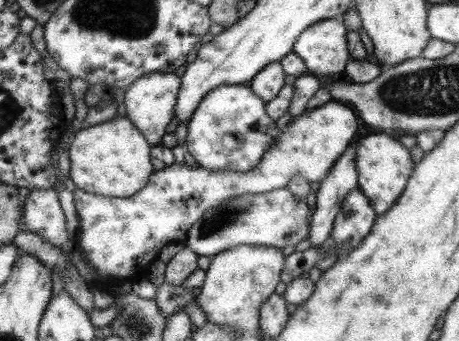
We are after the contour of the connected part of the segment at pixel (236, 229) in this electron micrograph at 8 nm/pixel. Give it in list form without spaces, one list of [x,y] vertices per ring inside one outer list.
[[[287,187],[257,195],[241,195],[207,210],[204,218],[188,231],[183,243],[198,257],[209,257],[211,260],[221,252],[243,244],[279,250],[288,246],[297,248],[311,234],[310,214],[306,201],[297,201]]]

